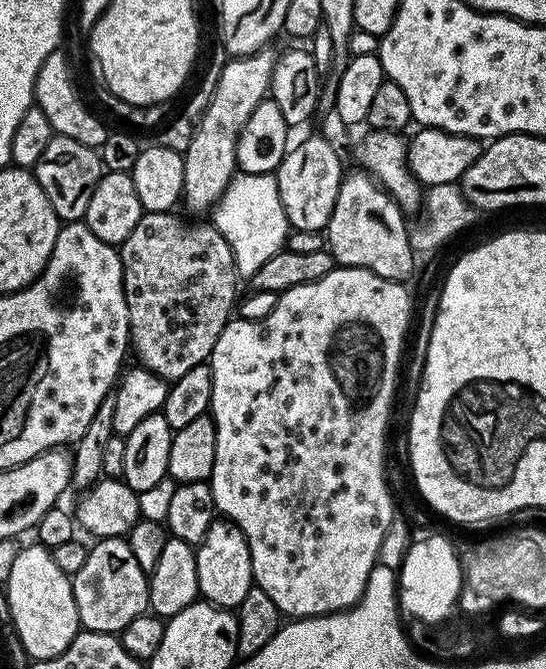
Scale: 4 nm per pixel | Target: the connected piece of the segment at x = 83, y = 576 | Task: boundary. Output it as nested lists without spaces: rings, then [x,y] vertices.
[[[119,536],[97,539],[89,547],[86,566],[82,566],[82,570],[72,577],[81,629],[86,632],[123,633],[124,628],[134,622],[134,618],[149,611],[148,578],[149,573],[138,566],[127,539]]]

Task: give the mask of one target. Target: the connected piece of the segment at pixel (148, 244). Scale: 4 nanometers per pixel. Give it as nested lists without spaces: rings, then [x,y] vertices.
[[[175,211],[145,212],[138,226],[130,230],[130,238],[119,245],[122,262],[122,282],[128,311],[130,348],[138,359],[139,367],[149,368],[163,380],[182,378],[194,366],[205,363],[214,350],[214,342],[222,334],[228,321],[233,319],[238,304],[236,296],[236,263],[230,242],[222,238],[215,224],[191,224],[176,216]]]

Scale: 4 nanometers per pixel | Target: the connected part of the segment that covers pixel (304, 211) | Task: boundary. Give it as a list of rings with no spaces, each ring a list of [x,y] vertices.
[[[308,136],[301,144],[293,143],[284,153],[282,162],[274,173],[278,182],[278,194],[282,198],[282,206],[286,210],[289,225],[297,232],[323,233],[330,222],[330,214],[334,214],[334,202],[338,198],[338,190],[342,179],[340,172],[340,156],[336,148],[324,136]]]

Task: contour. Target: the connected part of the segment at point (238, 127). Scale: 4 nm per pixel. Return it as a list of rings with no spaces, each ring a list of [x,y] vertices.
[[[267,47],[260,49],[260,51],[255,52],[254,54],[250,54],[249,56],[234,56],[227,61],[229,63],[228,65],[223,65],[223,67],[220,68],[220,77],[218,78],[218,82],[216,83],[216,89],[213,90],[210,102],[208,103],[206,110],[202,114],[198,130],[194,134],[194,138],[190,142],[190,146],[184,153],[182,153],[184,157],[184,195],[182,197],[182,200],[185,205],[188,203],[189,206],[192,207],[196,212],[205,211],[204,213],[207,213],[209,209],[211,209],[213,205],[215,205],[216,201],[220,199],[220,195],[222,195],[226,190],[226,186],[229,182],[231,182],[233,176],[237,175],[238,165],[236,163],[236,151],[238,150],[238,138],[242,134],[242,126],[246,126],[246,122],[250,118],[250,114],[254,114],[254,106],[258,106],[259,104],[261,104],[261,102],[264,101],[264,99],[266,99],[272,87],[272,75],[274,74],[274,66],[276,65],[277,57],[277,53],[275,51],[272,51],[273,49],[271,47]]]

